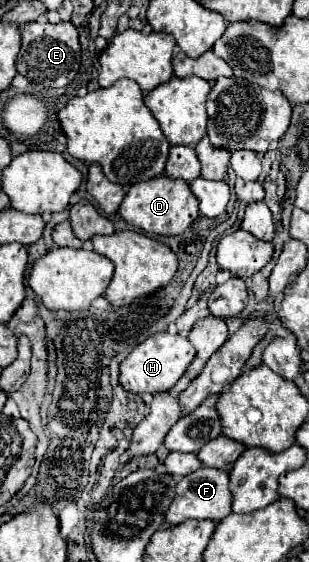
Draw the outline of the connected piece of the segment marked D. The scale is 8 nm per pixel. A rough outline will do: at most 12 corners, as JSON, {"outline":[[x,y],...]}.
{"outline":[[181,179],[135,183],[119,215],[133,227],[179,235],[199,217]]}

